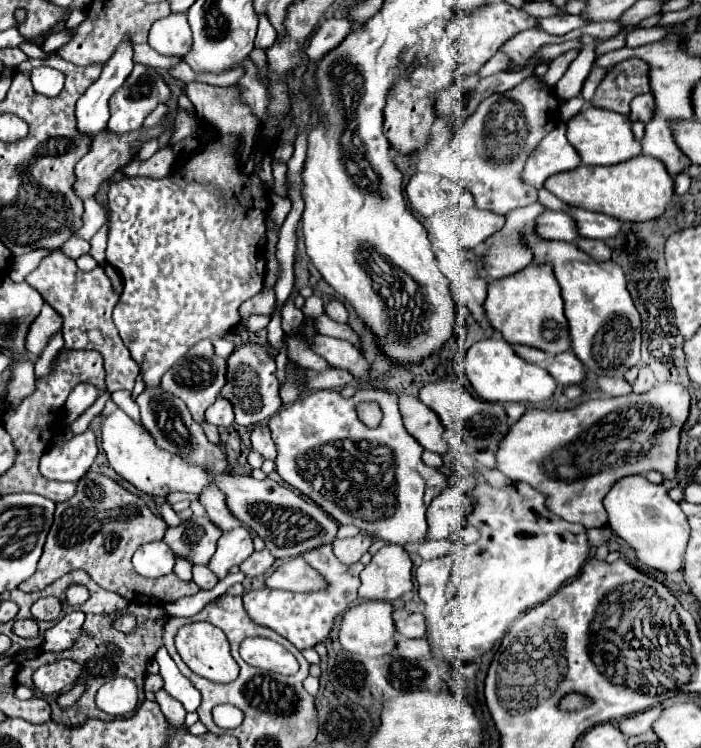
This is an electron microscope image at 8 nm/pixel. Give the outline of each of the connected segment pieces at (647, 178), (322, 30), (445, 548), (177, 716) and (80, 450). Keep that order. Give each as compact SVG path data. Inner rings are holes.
M637 156L615 166L579 166L569 172L559 172L545 182L545 188L573 208L603 212L623 222L655 220L673 198L673 178L657 158L649 156Z
M327 18L325 22L321 22L315 34L309 38L309 46L305 50L309 60L317 62L317 58L323 58L327 50L339 46L349 32L351 24L345 18Z
M425 540L425 542L421 542L417 552L423 560L431 560L431 558L439 558L439 556L449 554L451 546L453 546L451 540Z
M165 690L157 692L155 696L157 696L157 702L159 702L159 706L161 706L161 712L165 714L169 726L171 726L173 730L185 728L185 714L187 714L187 712L185 712L183 704L179 704L177 700L173 700Z
M87 430L71 438L69 442L51 446L39 460L39 472L47 480L59 482L77 482L95 462L97 442L95 434Z

